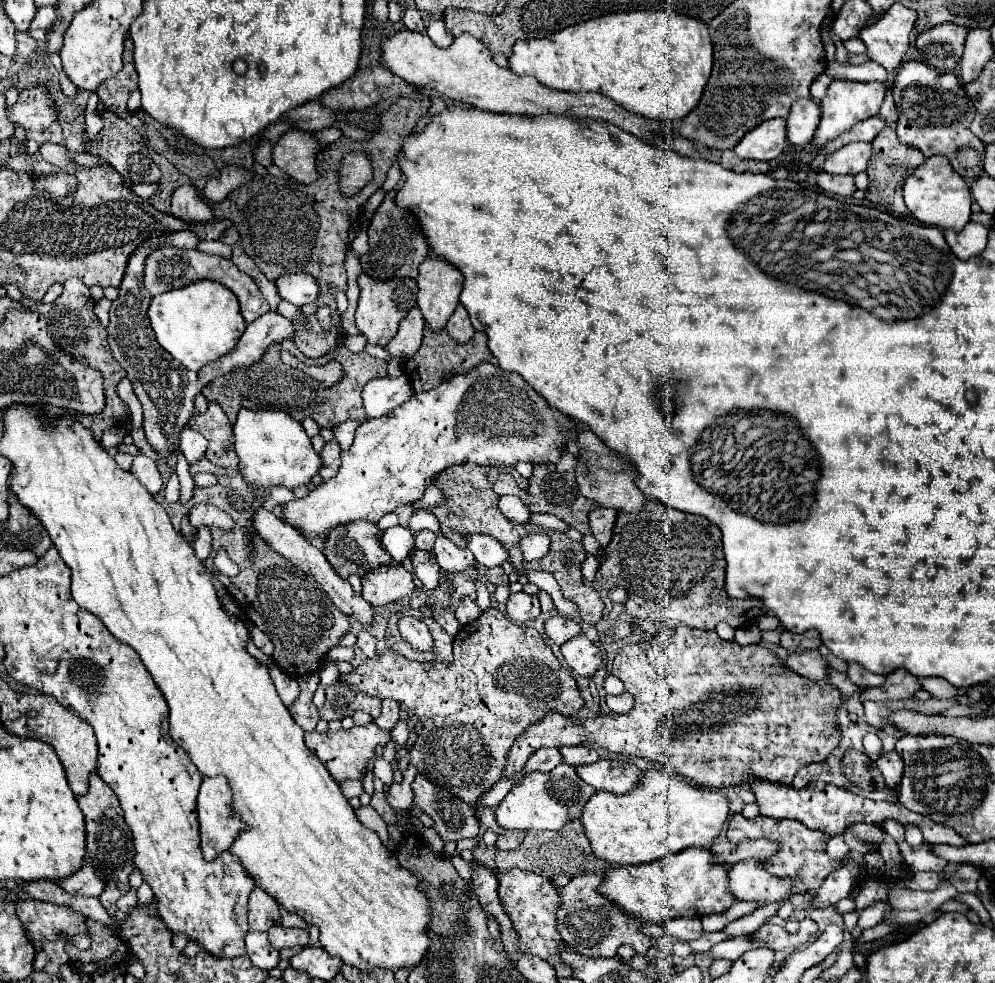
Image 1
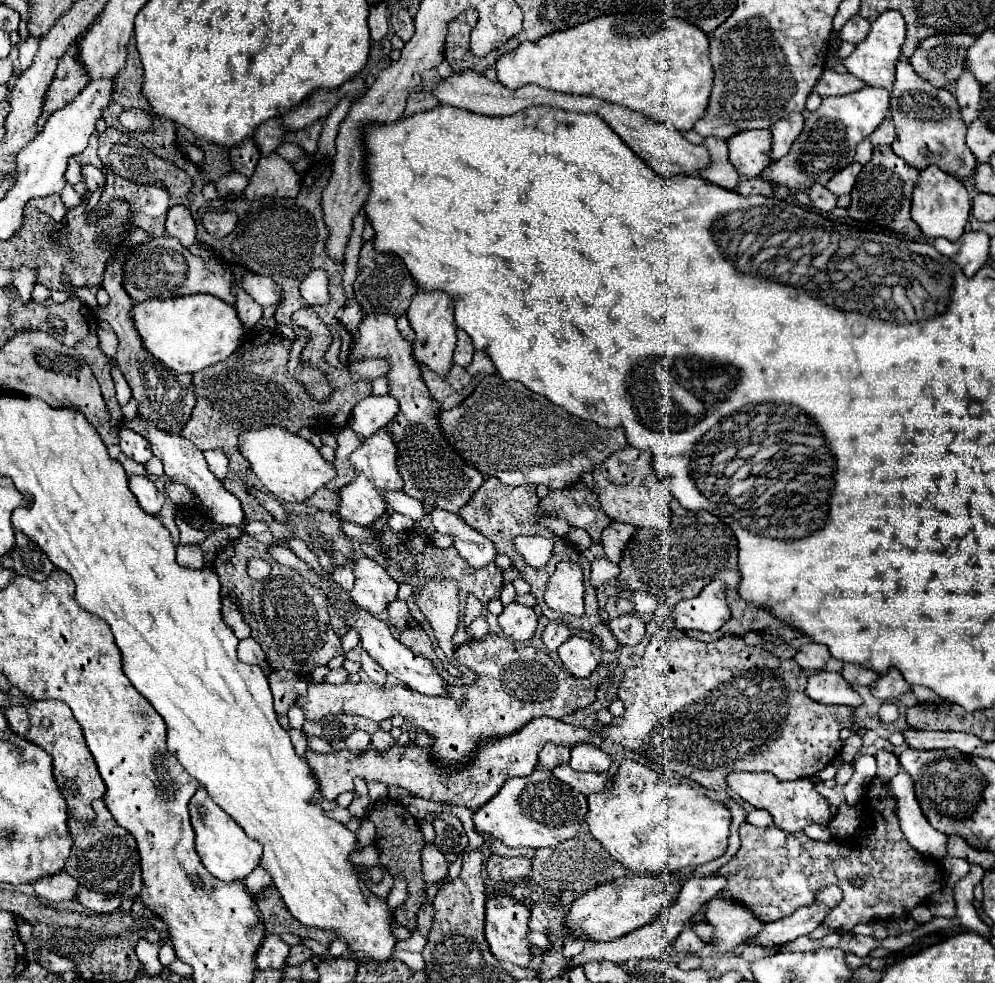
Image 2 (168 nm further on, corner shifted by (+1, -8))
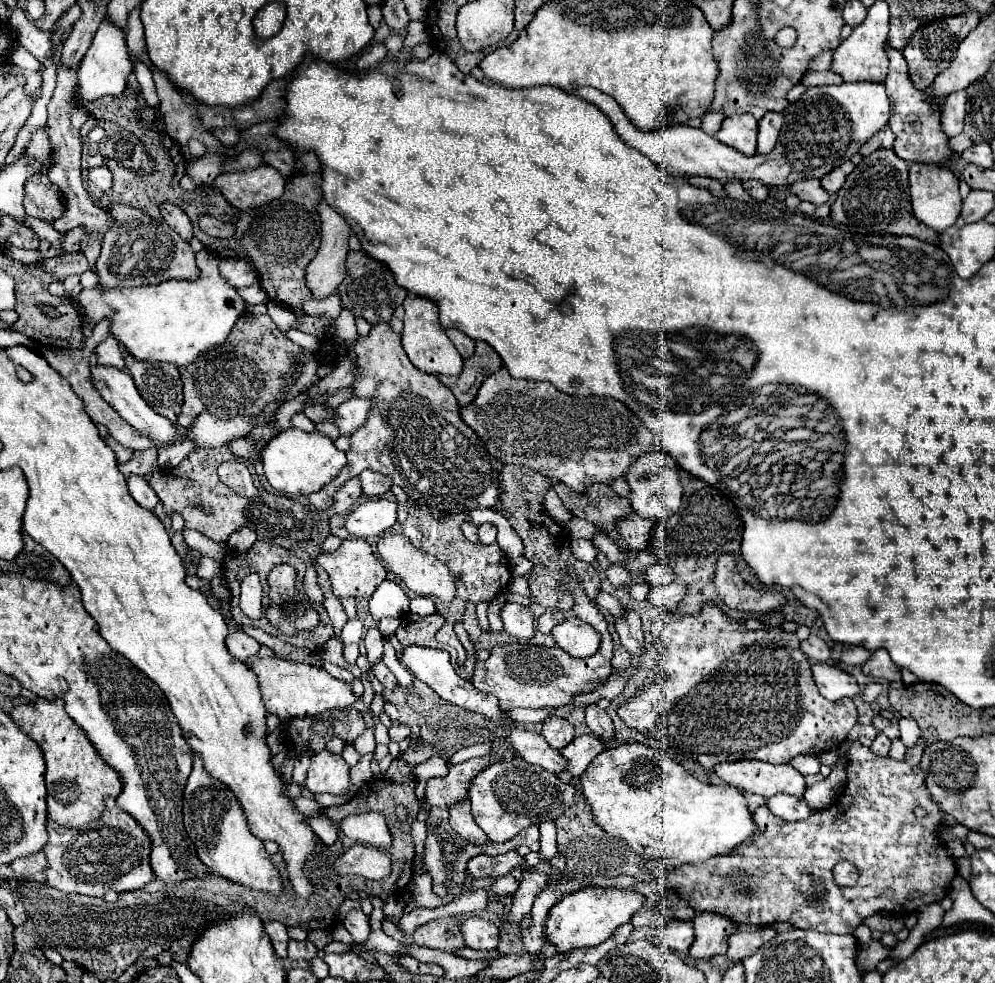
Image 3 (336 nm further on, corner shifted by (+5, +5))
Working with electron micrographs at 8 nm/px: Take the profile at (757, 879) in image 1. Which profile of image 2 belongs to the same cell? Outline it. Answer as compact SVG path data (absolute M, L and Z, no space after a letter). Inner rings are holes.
M722 892L706 904L706 918L714 926L712 944L722 952L756 936L766 924L764 920L758 920L746 904L734 900L732 896L724 896Z

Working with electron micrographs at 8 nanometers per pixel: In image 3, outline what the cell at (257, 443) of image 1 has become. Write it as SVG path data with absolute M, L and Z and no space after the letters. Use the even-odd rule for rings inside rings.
M290 427L282 435L274 437L262 453L262 467L270 485L286 497L308 497L310 493L322 491L336 475L346 467L346 455L338 451L330 437L312 431L300 431Z

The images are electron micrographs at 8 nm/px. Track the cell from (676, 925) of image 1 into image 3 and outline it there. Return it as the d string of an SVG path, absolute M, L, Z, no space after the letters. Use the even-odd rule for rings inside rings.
M672 921L664 929L664 947L678 953L688 953L694 943L694 927L686 921Z

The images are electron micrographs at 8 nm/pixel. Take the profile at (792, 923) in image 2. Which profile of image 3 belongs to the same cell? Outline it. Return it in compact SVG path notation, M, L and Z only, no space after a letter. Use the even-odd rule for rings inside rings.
M764 927L764 929L758 929L758 931L734 933L728 939L728 953L726 953L726 957L732 963L738 963L738 961L754 955L754 951L758 951L758 947L762 947L772 937L776 937L776 931L770 929L770 927Z

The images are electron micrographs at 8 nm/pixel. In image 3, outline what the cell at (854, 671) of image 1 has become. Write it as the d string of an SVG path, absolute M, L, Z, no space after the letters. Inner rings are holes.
M844 647L840 661L842 661L844 665L854 667L854 665L866 663L866 659L870 659L870 651L866 651L864 647Z

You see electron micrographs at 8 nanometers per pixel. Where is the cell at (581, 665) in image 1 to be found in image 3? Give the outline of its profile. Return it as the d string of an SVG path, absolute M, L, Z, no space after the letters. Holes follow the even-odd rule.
M578 617L564 619L558 627L554 627L552 637L560 649L564 649L572 657L590 657L600 647L600 635L592 629L592 625L580 621Z

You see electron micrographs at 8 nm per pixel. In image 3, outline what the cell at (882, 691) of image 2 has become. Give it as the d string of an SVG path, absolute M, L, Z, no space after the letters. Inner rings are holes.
M882 649L872 653L872 657L862 665L862 671L864 671L864 675L870 675L874 679L886 679L886 681L902 679L900 669L890 659L890 655L886 651L882 651Z

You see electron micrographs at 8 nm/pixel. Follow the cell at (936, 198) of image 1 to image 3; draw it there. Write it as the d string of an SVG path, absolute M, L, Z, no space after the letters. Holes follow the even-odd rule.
M910 163L910 203L912 203L914 217L918 217L924 225L932 227L938 233L946 231L946 227L956 223L956 219L960 217L960 209L962 209L958 177L946 167Z

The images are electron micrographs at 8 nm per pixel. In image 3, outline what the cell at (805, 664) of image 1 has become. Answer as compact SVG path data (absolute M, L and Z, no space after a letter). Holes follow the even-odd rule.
M826 663L812 665L812 673L814 673L814 681L816 681L822 697L826 697L830 701L854 697L860 693L856 679L850 673L844 673L842 669L838 669L834 665L826 665Z

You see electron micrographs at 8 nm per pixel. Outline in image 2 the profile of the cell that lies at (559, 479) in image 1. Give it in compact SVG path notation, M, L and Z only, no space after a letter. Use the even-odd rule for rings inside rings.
M576 482L566 490L550 490L540 498L538 508L546 516L562 518L574 528L582 528L590 534L592 542L600 542L600 532L612 522L602 510L590 488L584 482Z

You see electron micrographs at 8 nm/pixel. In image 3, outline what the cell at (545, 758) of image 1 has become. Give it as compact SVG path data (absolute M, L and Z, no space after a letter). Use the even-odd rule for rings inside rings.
M552 715L544 721L542 725L542 737L554 747L554 749L562 749L566 747L572 739L574 739L574 725L570 721L566 721L564 717Z

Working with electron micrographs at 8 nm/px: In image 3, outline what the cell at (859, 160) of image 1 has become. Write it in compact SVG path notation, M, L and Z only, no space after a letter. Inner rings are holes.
M846 161L844 165L840 165L838 169L834 169L830 175L826 175L826 177L820 181L820 183L822 183L822 189L824 189L826 193L830 193L830 195L838 193L840 187L844 185L846 177L852 173L852 169L854 169L852 161Z

